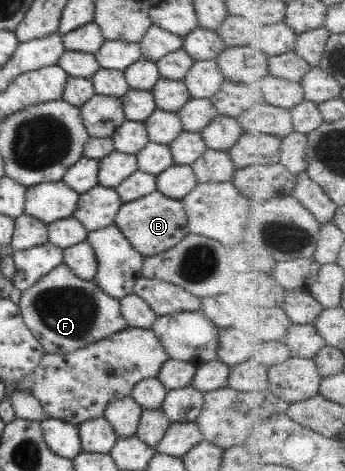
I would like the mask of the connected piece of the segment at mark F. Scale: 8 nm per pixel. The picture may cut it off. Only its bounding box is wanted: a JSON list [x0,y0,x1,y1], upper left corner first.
[18,263,127,355]

